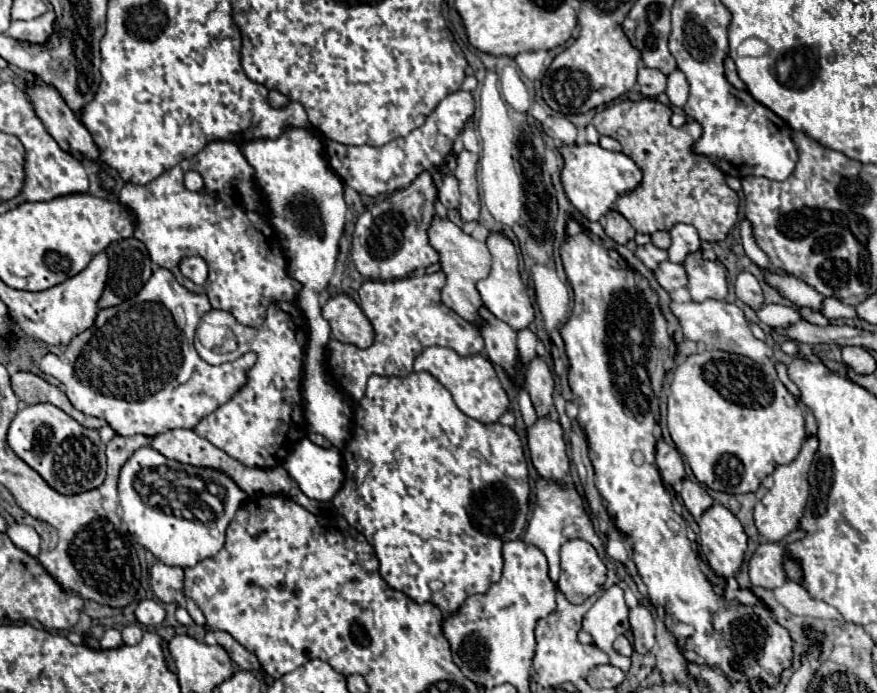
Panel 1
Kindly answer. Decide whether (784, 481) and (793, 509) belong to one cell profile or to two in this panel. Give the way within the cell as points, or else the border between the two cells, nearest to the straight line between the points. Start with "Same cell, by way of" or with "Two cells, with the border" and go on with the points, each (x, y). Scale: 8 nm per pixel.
Same cell, by way of (786, 495)

